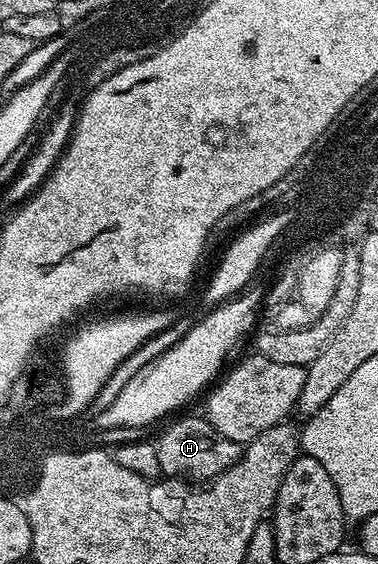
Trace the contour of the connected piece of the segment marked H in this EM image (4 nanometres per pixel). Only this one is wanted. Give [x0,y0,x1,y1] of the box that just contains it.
[155,415,244,482]

